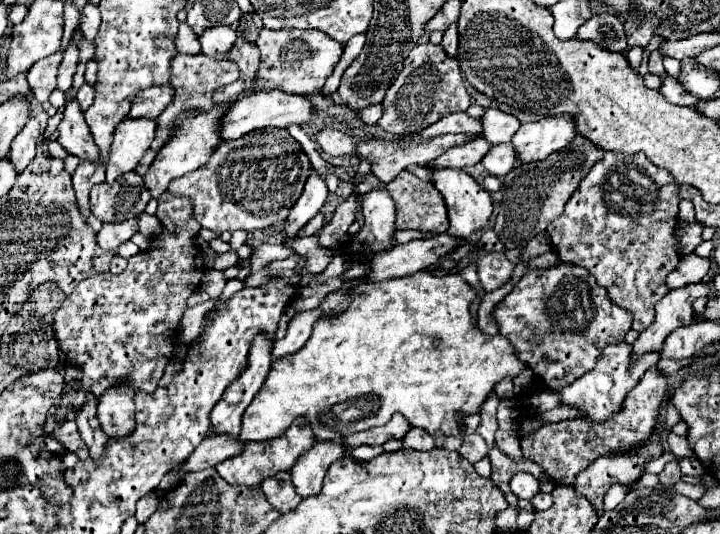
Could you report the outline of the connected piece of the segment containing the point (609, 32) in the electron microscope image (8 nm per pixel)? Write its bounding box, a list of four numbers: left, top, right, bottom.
[577,14,627,52]

